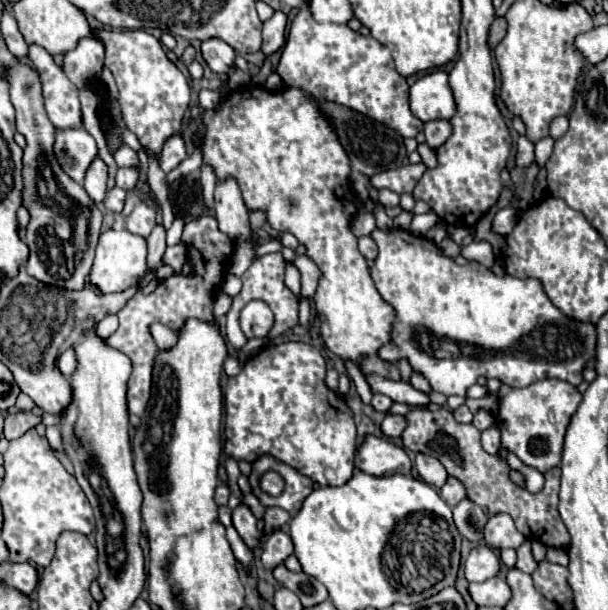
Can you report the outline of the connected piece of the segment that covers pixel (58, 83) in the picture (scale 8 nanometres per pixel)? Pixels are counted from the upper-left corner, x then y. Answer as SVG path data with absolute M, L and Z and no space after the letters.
M29 45L27 59L33 61L33 67L39 73L49 121L57 129L83 127L79 89L73 87L69 79L65 79L65 73L59 65L55 65L53 57L43 47Z

